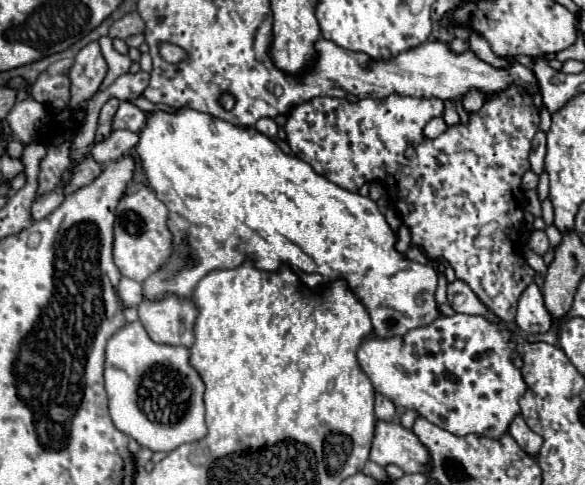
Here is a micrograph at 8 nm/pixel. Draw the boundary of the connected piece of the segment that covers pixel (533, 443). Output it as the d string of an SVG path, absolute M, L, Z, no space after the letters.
M515 416L515 420L509 426L509 434L515 438L515 442L531 456L535 456L543 444L543 438L539 434L535 434L521 416Z

